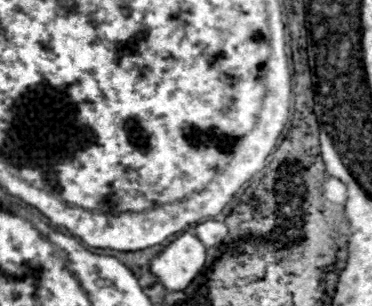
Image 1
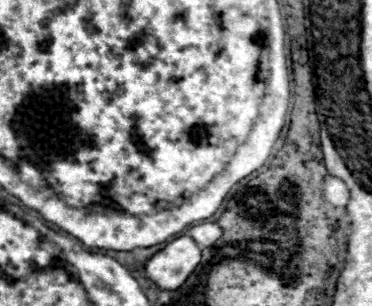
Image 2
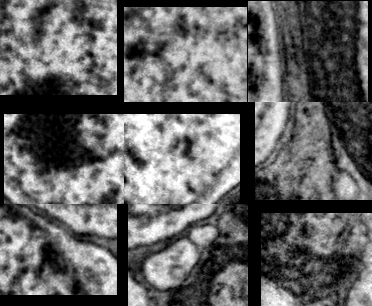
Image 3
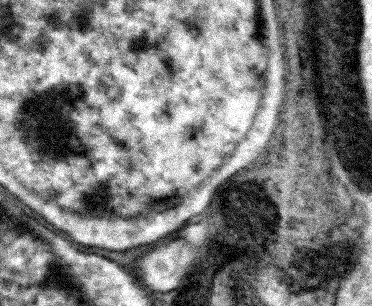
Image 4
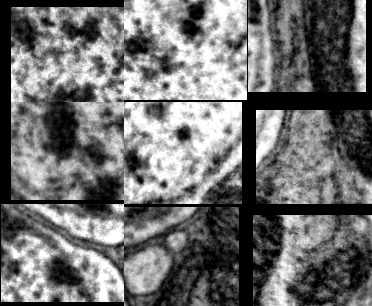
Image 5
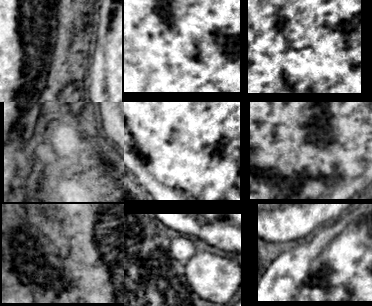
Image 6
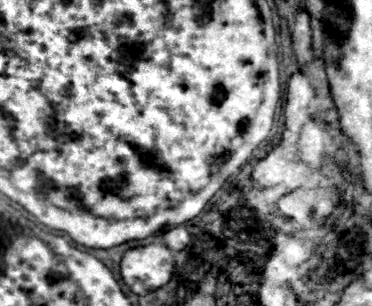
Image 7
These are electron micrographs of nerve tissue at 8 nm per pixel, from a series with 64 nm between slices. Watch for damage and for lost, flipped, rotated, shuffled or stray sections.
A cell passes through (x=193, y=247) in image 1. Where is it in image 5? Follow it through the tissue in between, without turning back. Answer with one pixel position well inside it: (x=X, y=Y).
(x=144, y=272)

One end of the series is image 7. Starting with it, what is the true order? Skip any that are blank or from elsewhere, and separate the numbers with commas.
7, 6, 5, 4, 3, 2, 1

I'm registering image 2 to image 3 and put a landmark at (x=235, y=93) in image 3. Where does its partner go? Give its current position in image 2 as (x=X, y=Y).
(x=237, y=86)

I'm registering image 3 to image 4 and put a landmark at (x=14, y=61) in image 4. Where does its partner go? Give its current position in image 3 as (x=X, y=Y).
(x=6, y=52)

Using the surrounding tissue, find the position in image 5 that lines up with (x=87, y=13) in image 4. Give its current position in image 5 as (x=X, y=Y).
(x=98, y=22)

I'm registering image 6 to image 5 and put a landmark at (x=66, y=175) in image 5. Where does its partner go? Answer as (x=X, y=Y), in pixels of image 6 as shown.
(x=317, y=165)

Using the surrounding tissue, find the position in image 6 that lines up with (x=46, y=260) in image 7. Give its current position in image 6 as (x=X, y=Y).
(x=334, y=257)

